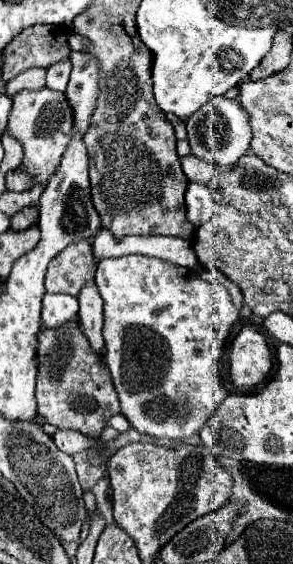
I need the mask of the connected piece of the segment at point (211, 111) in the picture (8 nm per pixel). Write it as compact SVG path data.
M215 97L207 105L203 105L195 115L187 119L187 133L189 133L189 145L191 153L209 165L223 165L233 167L237 161L247 155L249 141L251 141L251 127L249 117L239 105L239 101L231 101L225 97Z

